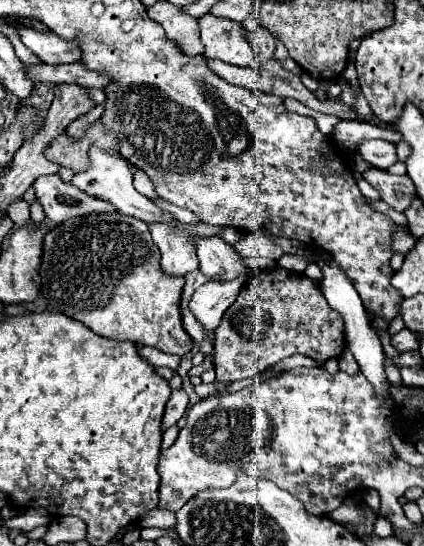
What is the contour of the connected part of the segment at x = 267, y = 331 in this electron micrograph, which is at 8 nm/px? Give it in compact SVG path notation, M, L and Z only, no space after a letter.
M280 266L264 268L262 272L242 286L236 302L224 312L216 328L216 382L252 378L294 354L304 354L324 364L330 358L338 358L346 348L342 316L328 306L316 282Z

